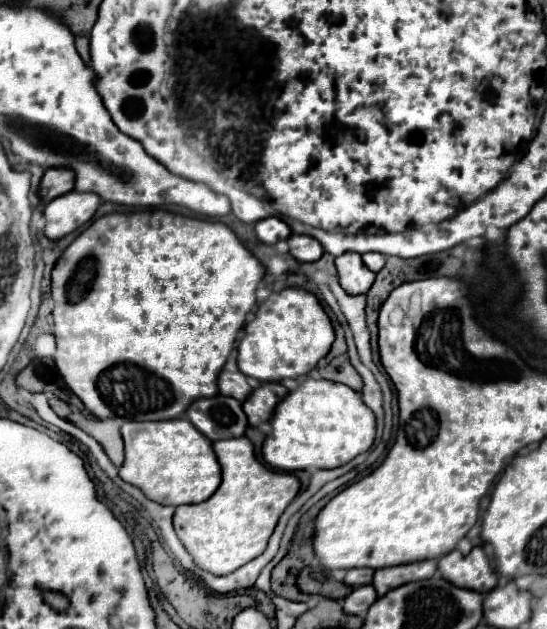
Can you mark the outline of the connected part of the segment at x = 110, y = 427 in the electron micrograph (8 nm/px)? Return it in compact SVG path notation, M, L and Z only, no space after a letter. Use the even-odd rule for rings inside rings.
M52 401L52 409L66 421L70 421L76 427L82 427L90 437L94 437L104 449L110 461L120 467L124 461L124 447L122 447L122 437L120 437L120 425L118 421L102 421L94 415L88 413L74 413L70 407L62 401Z

